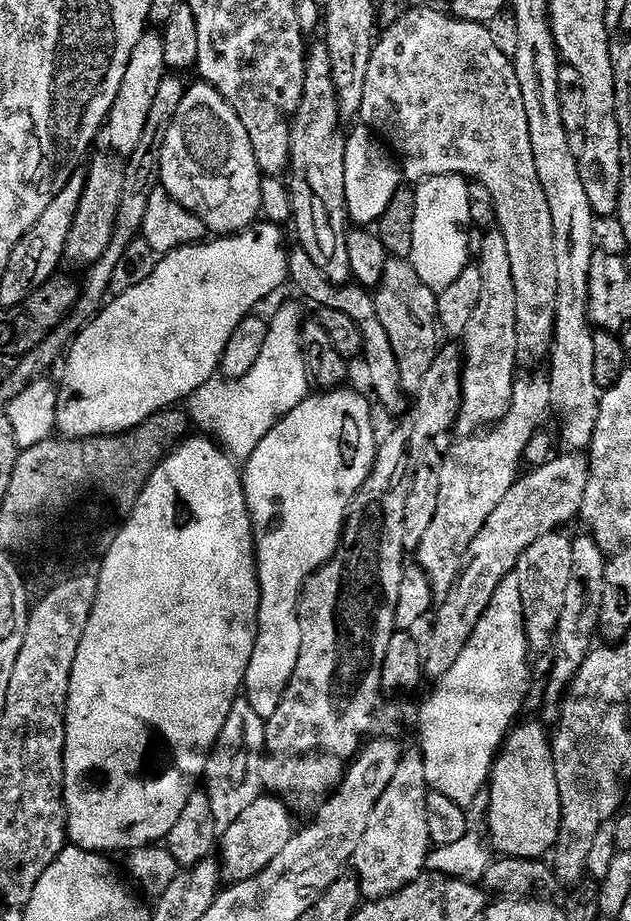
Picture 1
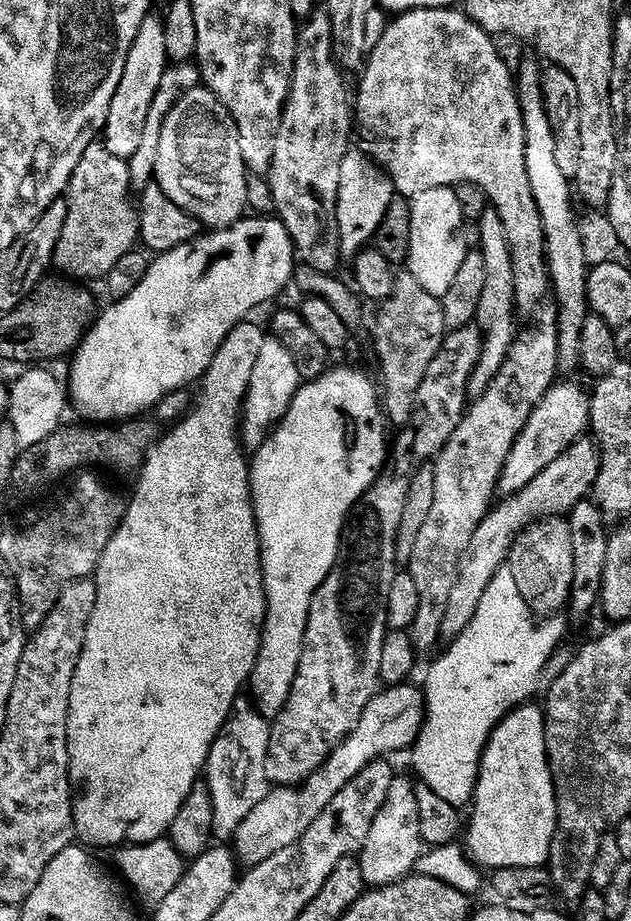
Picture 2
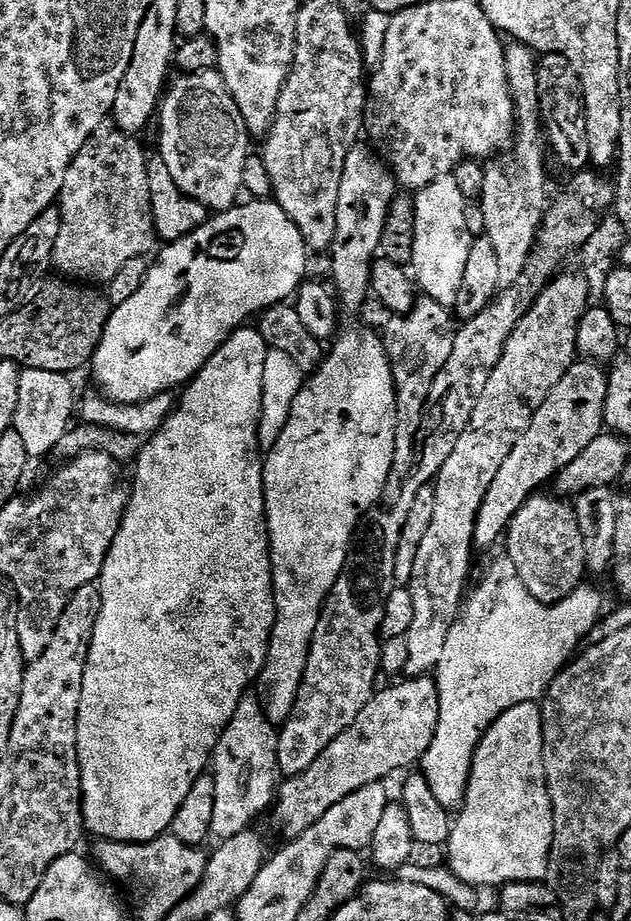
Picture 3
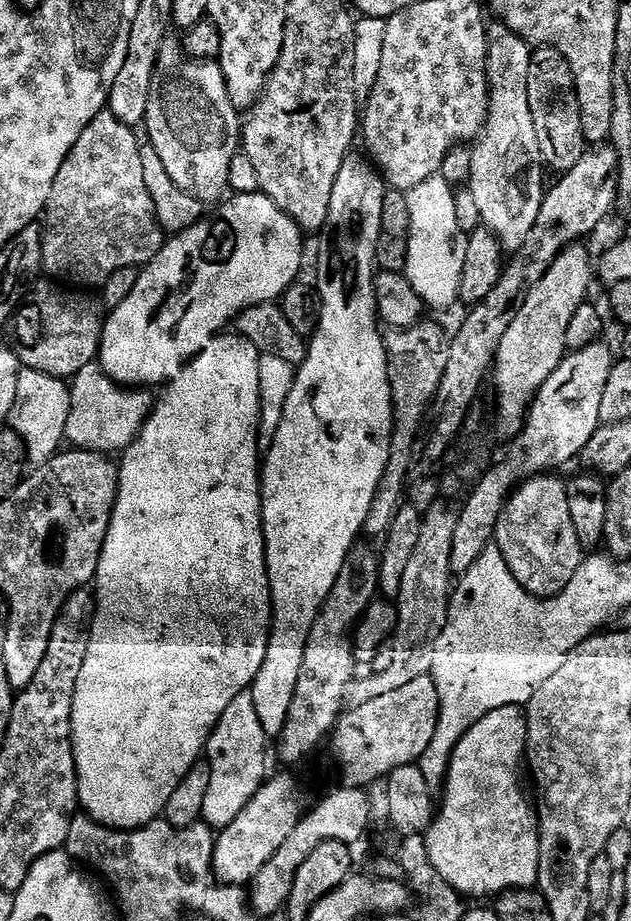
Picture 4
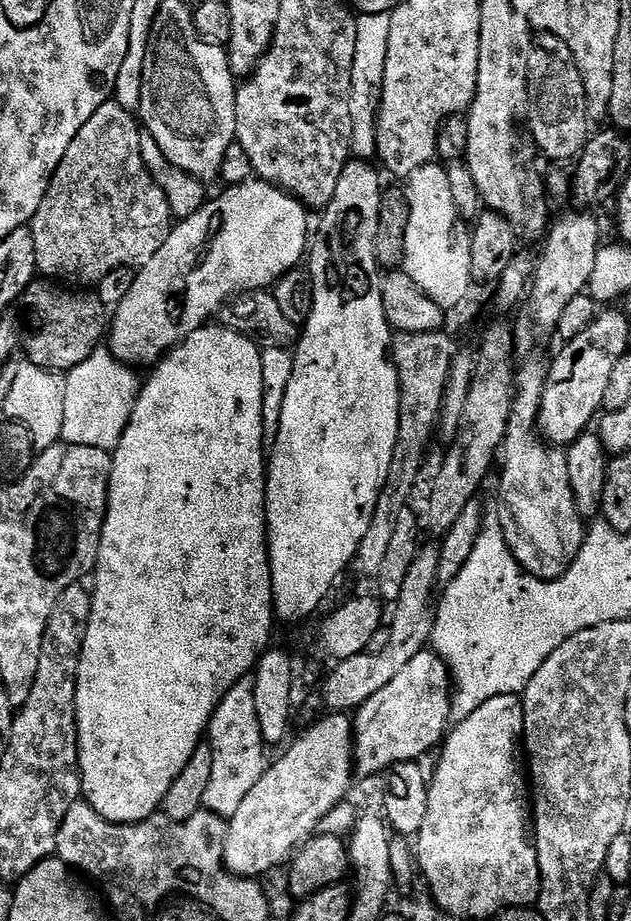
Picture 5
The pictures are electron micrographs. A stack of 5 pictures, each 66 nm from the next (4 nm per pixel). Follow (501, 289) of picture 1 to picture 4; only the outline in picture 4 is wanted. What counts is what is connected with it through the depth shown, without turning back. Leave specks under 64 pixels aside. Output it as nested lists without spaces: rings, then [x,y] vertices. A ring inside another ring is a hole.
[[[493,24],[488,28],[486,58],[488,117],[471,145],[473,157],[466,188],[474,194],[481,225],[494,233],[505,253],[513,254],[522,249],[542,209],[546,164],[538,146],[538,130],[534,130],[534,114],[530,114],[528,83],[533,49],[504,24]]]

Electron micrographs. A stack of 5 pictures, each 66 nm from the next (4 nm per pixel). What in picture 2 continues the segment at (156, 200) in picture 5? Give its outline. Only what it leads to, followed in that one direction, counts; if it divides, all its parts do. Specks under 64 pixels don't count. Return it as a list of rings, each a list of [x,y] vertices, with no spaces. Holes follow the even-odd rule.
[[[89,143],[81,151],[80,161],[66,189],[68,213],[56,243],[55,271],[60,271],[57,273],[76,282],[103,281],[104,277],[110,274],[110,270],[118,266],[118,258],[133,251],[140,240],[140,217],[137,205],[134,203],[134,189],[128,169],[128,160],[111,152],[107,143],[99,143],[92,145]]]

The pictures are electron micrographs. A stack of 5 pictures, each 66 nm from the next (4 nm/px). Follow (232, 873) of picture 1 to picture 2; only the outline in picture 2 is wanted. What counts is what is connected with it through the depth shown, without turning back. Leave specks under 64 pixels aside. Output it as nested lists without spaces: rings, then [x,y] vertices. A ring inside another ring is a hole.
[[[405,682],[377,691],[352,732],[340,741],[328,761],[310,779],[299,786],[277,787],[272,790],[276,792],[269,791],[260,799],[258,806],[246,814],[234,837],[234,855],[241,865],[255,866],[274,854],[295,848],[306,830],[310,830],[310,826],[314,826],[316,819],[324,813],[326,806],[330,806],[336,795],[351,780],[358,778],[366,766],[392,758],[395,752],[404,752],[407,748],[409,751],[415,745],[426,719],[426,705],[421,689],[410,685]]]

